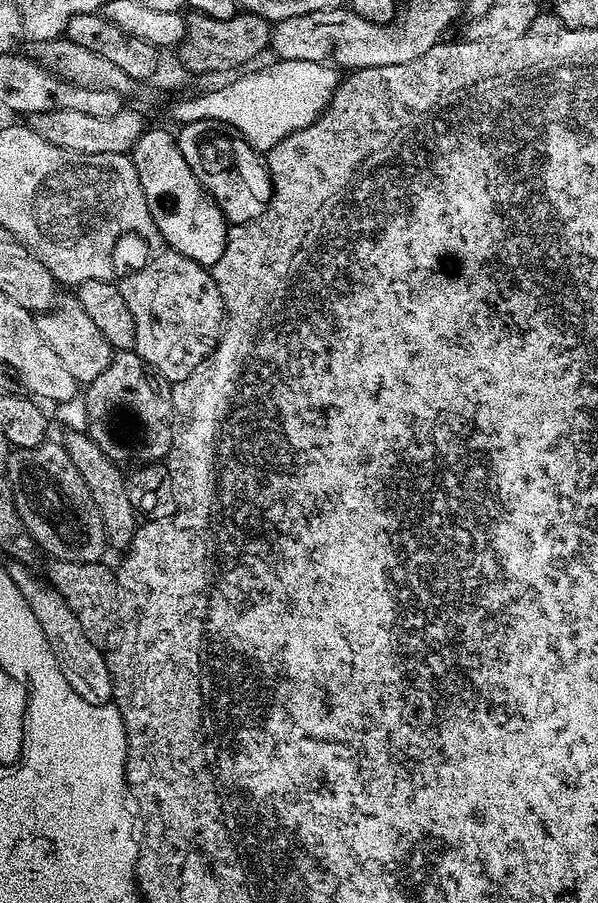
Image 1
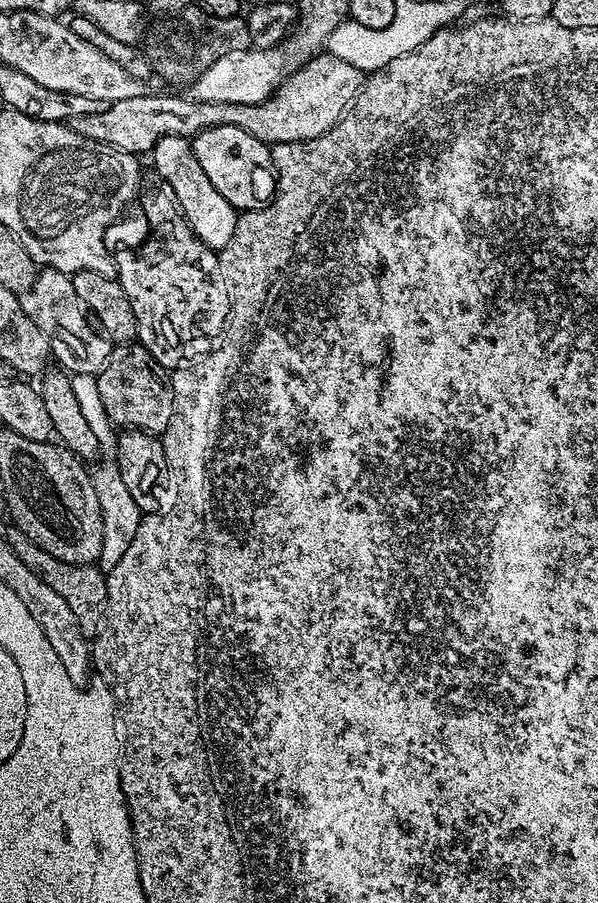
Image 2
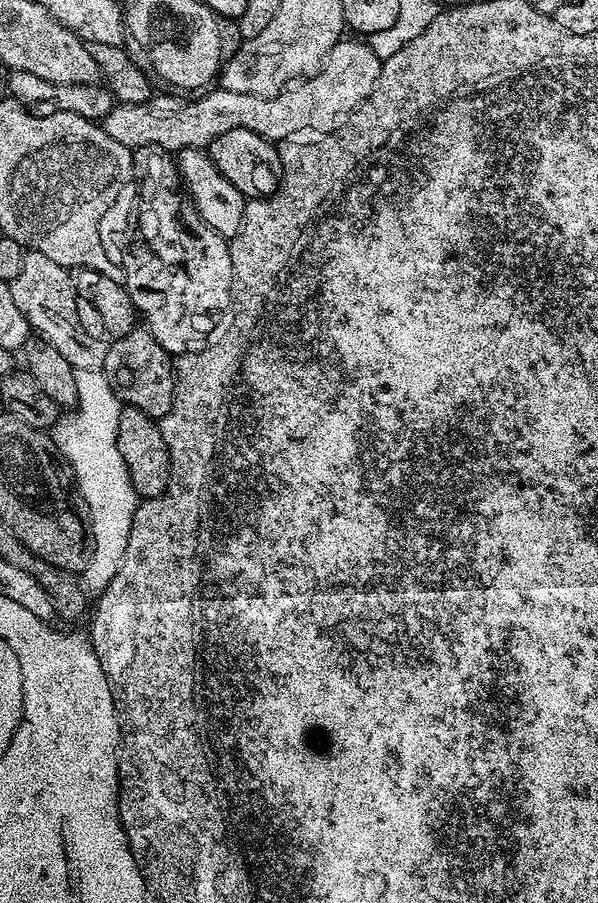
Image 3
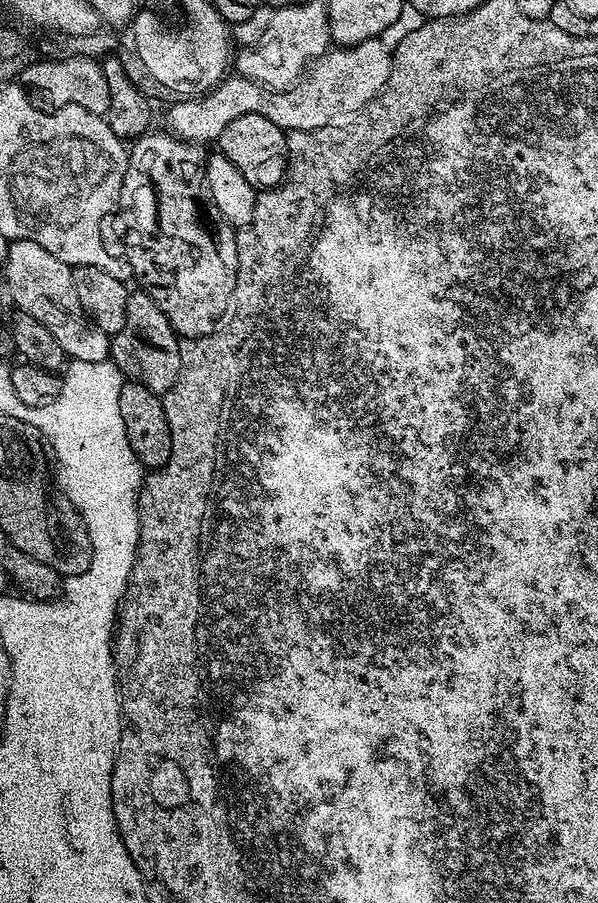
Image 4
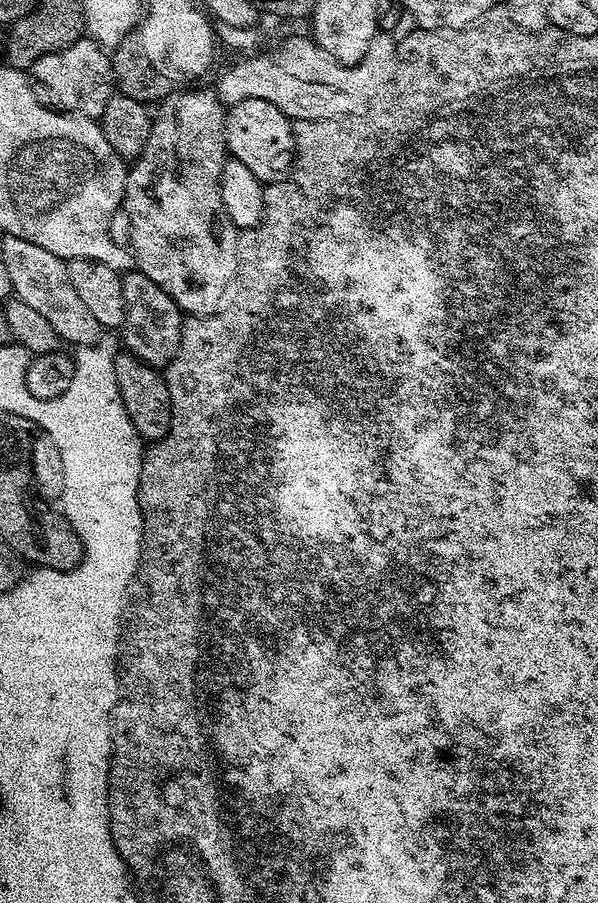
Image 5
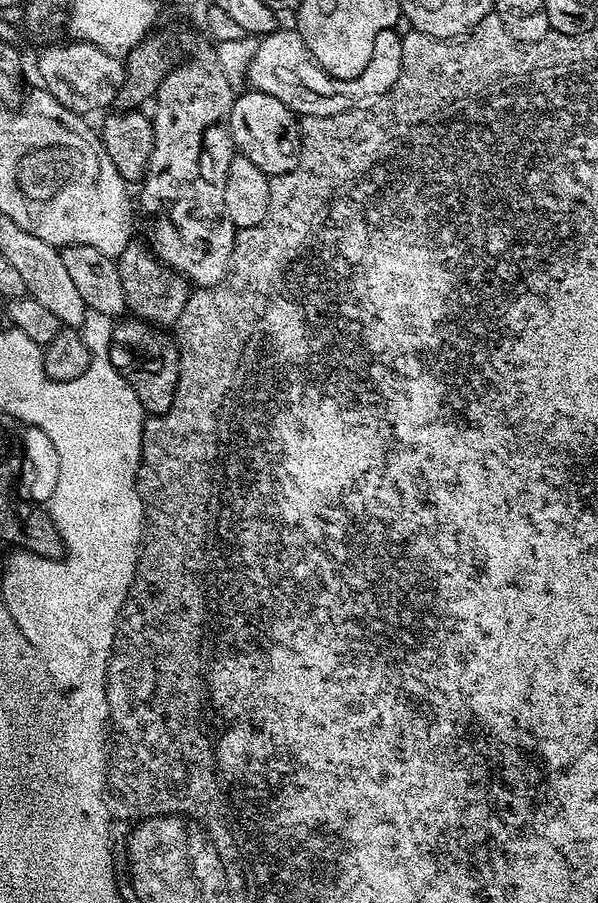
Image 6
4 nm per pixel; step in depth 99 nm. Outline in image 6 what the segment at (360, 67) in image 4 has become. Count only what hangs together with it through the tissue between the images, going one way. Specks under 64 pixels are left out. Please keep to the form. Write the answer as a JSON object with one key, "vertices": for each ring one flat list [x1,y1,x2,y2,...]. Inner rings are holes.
{"vertices":[[291,27,283,28,263,37,257,43,254,58,250,58,246,84,249,89,278,98,278,102,300,116,333,116,359,109,385,96,394,82,398,82,398,74,402,74,404,37,399,36,394,28,382,30,382,34,374,38,374,55,366,65,366,70,362,70,358,78,349,80,326,74,326,70,318,66,310,50,306,50,306,42,302,42,298,33]]}

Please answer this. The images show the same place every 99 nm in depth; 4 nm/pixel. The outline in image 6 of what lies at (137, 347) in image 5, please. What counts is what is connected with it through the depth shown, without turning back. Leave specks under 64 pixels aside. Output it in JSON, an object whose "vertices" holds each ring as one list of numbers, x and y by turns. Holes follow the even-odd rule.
{"vertices":[[138,240,128,244,126,250,116,258,118,278,126,294,128,312,137,319,154,326,172,326,179,320,190,295,190,285,183,276,177,276,172,269,153,256,149,247]]}

